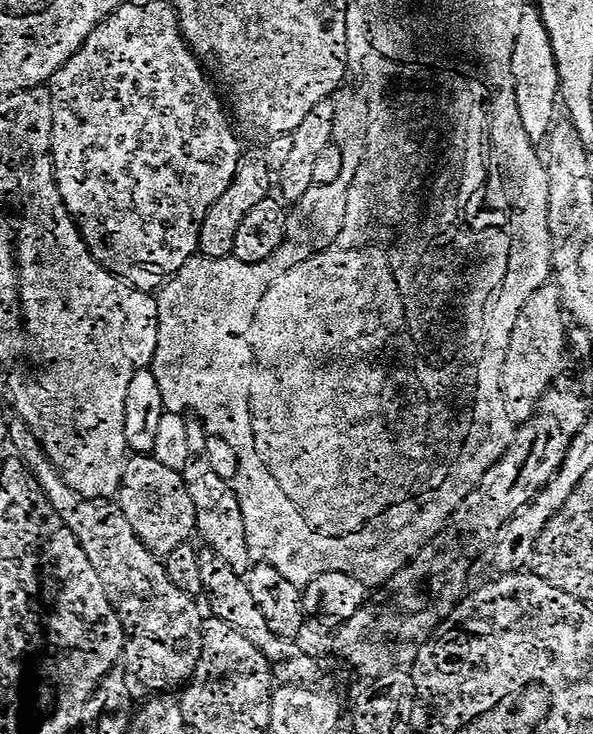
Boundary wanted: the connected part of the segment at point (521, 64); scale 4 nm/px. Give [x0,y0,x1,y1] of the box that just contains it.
[513,6,561,146]

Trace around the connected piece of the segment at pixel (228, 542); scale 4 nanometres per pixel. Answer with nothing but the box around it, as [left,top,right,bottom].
[182,418,254,577]

